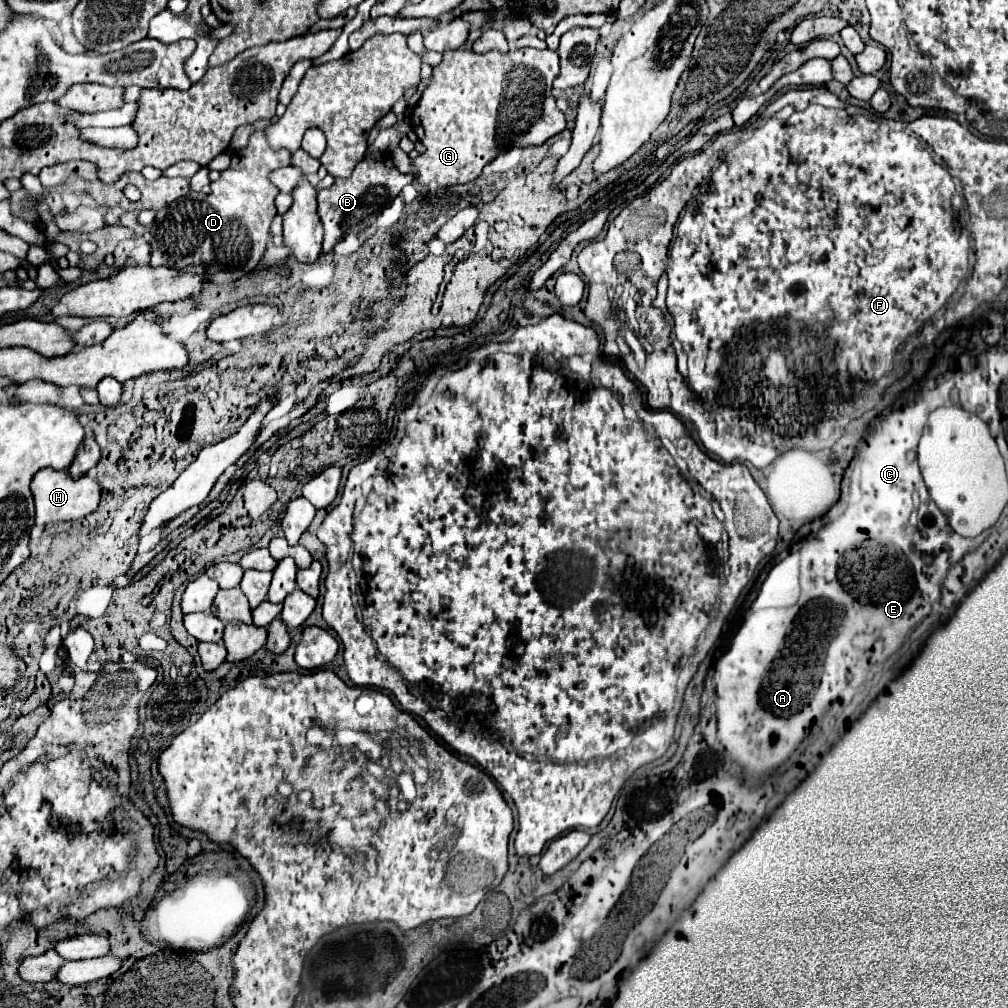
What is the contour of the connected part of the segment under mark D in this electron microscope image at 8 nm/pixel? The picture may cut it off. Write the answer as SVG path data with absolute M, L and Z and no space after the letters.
M256 131L250 137L248 147L234 153L230 167L212 183L208 195L192 191L156 213L154 225L150 227L150 265L168 269L202 265L204 281L214 285L228 285L250 275L268 247L270 225L276 217L274 199L278 187L268 175L288 163L290 153L284 149L272 151L264 141L264 131Z

